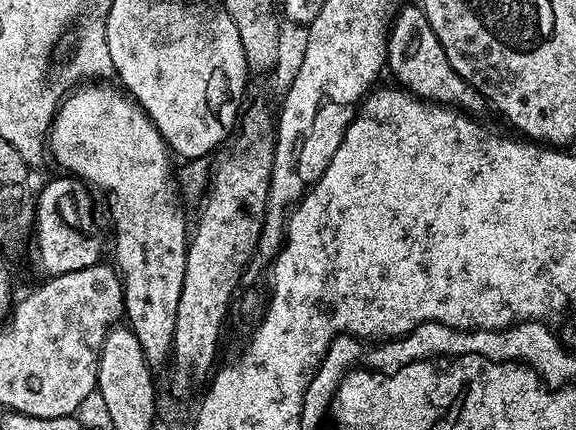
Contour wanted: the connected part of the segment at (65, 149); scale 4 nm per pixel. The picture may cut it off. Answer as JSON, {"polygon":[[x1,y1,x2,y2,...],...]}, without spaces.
{"polygon":[[84,83,76,87,79,89,68,100,66,97,58,105,49,129,49,156,51,152,52,158,61,167,68,168,67,172,72,177,82,180,92,193,103,195,107,216,111,219,111,252,115,255,113,267,123,283,125,324,137,342,141,342,148,364,152,369,159,370,171,359,173,330,177,326,177,302,181,302,181,286,185,282,189,220,187,224,183,208,179,205,177,176,173,168,171,172,171,149,143,107,122,87,112,84]]}

